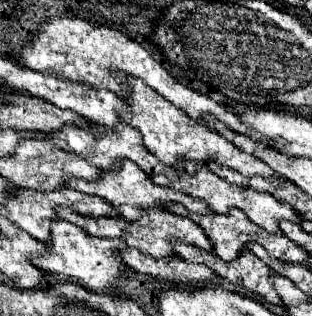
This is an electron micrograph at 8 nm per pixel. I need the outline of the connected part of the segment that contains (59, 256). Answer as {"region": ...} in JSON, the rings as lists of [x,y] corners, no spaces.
{"region":[[[55,219],[51,223],[51,237],[49,237],[49,241],[45,245],[47,245],[47,251],[43,255],[39,253],[39,255],[29,257],[29,261],[35,263],[37,269],[61,273],[61,275],[71,277],[73,281],[77,281],[77,283],[93,289],[93,291],[99,291],[99,289],[111,291],[113,283],[115,283],[115,277],[119,273],[123,273],[123,271],[129,271],[121,263],[121,257],[117,253],[117,249],[127,247],[125,241],[87,235],[81,227],[77,227],[77,225],[69,223],[69,221],[63,221],[63,219]]]}

